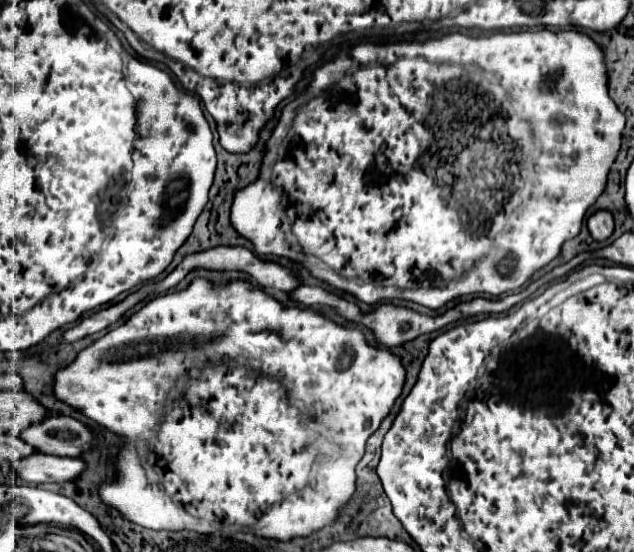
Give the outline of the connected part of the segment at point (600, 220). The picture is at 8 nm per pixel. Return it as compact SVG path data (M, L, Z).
M598 210L594 212L590 218L588 218L588 230L592 234L594 240L602 242L606 240L612 230L614 230L614 220L612 220L612 214L608 210Z

